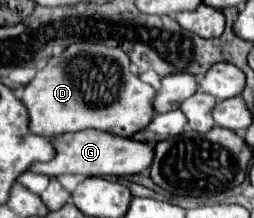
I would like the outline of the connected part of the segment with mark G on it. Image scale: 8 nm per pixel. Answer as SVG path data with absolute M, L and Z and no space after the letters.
M85 129L77 133L65 133L53 139L53 145L57 149L55 159L47 163L35 163L31 167L33 173L43 173L49 177L59 177L65 173L77 173L85 177L123 177L123 175L135 175L151 167L155 151L149 143L141 143L135 139L127 139L121 135L113 135L107 131L97 129Z

